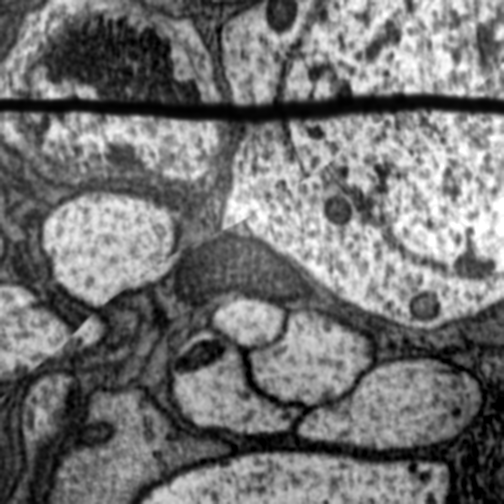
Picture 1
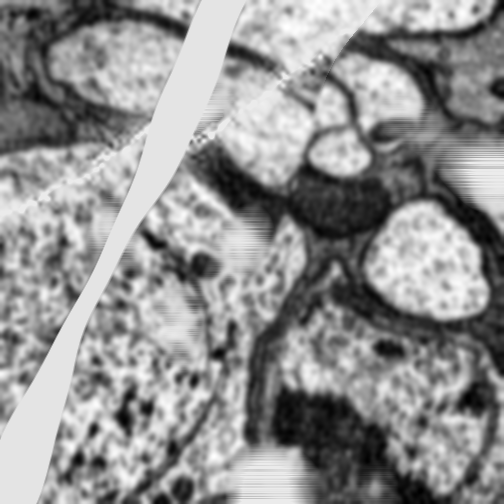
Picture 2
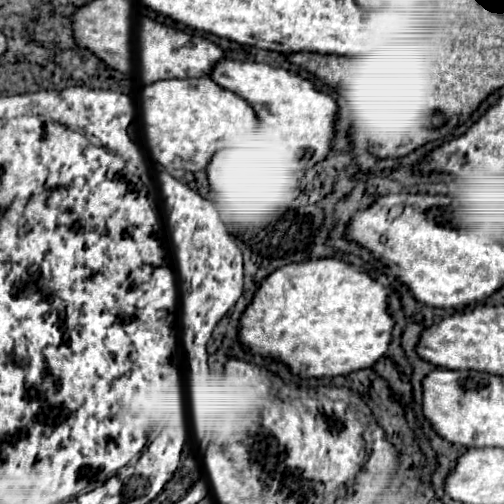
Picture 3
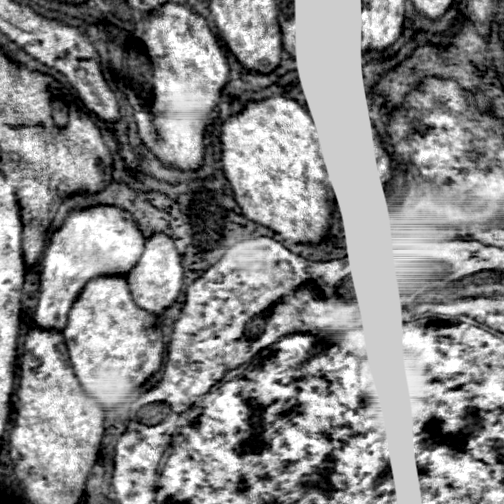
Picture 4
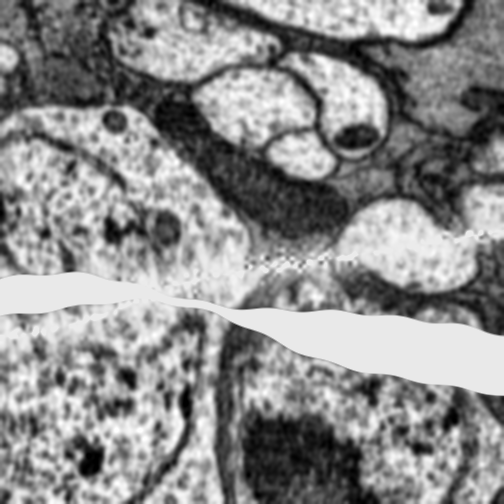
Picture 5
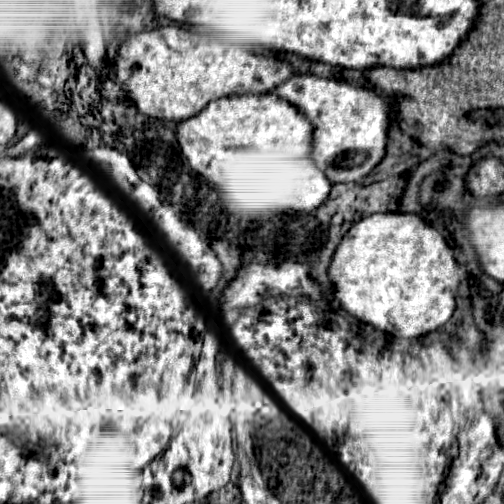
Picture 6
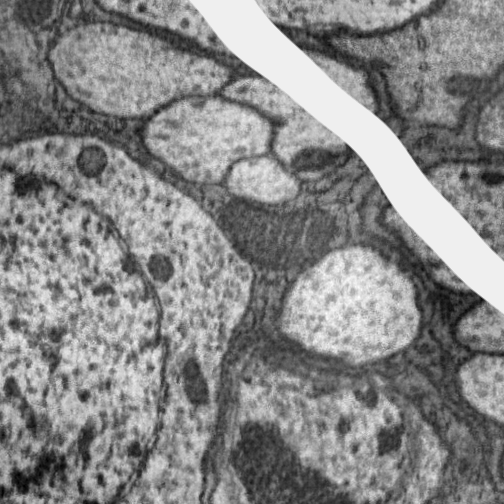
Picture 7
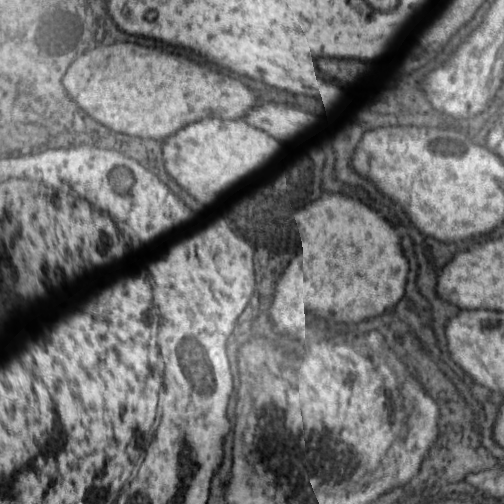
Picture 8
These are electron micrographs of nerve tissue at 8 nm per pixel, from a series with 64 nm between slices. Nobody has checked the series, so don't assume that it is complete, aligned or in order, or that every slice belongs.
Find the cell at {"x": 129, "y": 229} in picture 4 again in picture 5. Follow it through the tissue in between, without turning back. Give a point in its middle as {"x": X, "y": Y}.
{"x": 355, "y": 110}

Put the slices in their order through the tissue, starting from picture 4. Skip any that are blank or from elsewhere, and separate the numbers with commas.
4, 3, 8, 7, 1, 2, 5, 6

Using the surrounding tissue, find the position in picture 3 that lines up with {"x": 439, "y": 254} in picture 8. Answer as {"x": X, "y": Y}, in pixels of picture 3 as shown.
{"x": 441, "y": 316}

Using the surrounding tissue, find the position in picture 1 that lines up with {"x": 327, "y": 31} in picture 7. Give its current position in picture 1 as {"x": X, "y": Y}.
{"x": 251, "y": 455}

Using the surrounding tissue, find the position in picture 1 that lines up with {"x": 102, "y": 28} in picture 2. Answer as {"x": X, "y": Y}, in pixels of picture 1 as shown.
{"x": 421, "y": 438}

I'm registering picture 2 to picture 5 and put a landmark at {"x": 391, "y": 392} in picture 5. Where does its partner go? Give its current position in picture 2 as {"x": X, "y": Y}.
{"x": 421, "y": 361}

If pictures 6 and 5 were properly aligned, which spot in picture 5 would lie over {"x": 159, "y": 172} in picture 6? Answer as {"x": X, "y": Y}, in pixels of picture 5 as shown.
{"x": 183, "y": 131}

